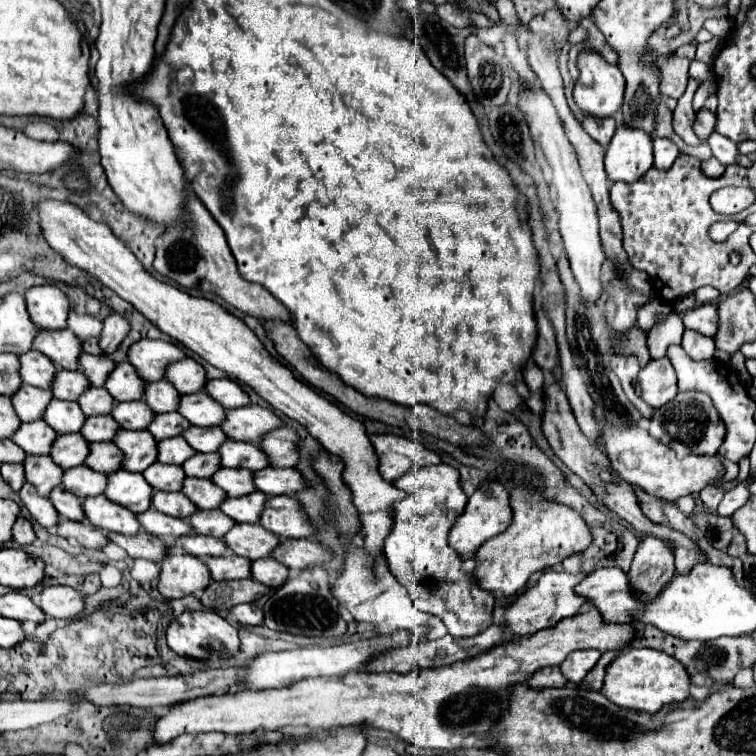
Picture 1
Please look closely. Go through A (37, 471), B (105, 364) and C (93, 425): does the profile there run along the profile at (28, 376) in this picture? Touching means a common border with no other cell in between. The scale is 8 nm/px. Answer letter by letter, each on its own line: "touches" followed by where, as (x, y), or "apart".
A: apart
B: apart
C: apart

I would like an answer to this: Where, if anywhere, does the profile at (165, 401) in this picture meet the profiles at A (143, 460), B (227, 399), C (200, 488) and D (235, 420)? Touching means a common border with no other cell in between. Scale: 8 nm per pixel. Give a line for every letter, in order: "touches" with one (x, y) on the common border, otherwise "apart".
A: apart
B: apart
C: apart
D: apart

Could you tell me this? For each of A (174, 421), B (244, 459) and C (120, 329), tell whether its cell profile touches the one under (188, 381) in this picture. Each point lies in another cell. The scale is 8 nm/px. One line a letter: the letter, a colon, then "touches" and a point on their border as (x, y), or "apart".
A: apart
B: apart
C: apart

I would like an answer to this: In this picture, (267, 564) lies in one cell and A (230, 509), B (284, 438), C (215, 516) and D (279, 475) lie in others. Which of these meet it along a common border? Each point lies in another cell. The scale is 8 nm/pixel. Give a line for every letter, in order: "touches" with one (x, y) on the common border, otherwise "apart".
A: apart
B: apart
C: apart
D: apart

